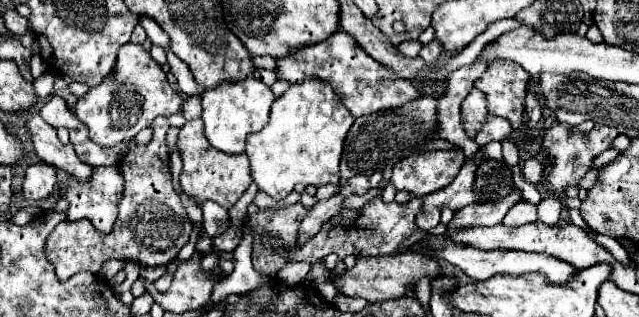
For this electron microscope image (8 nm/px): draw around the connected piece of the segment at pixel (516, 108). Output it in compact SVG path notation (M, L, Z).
M495 60L475 82L475 88L487 94L487 108L491 114L507 118L513 128L523 122L525 108L525 88L529 82L529 72L511 60Z

